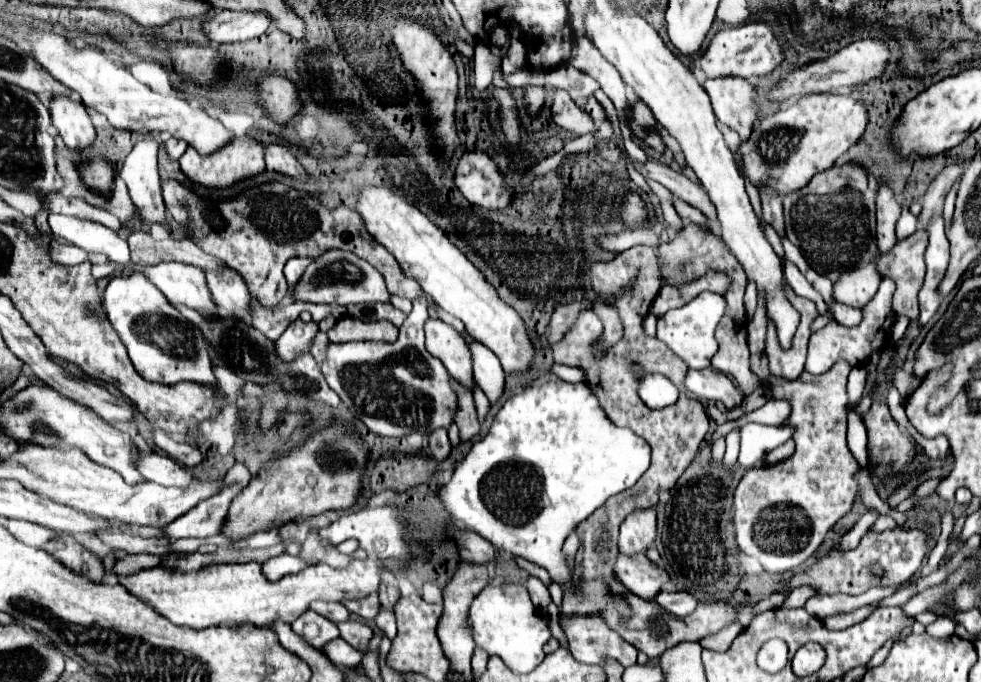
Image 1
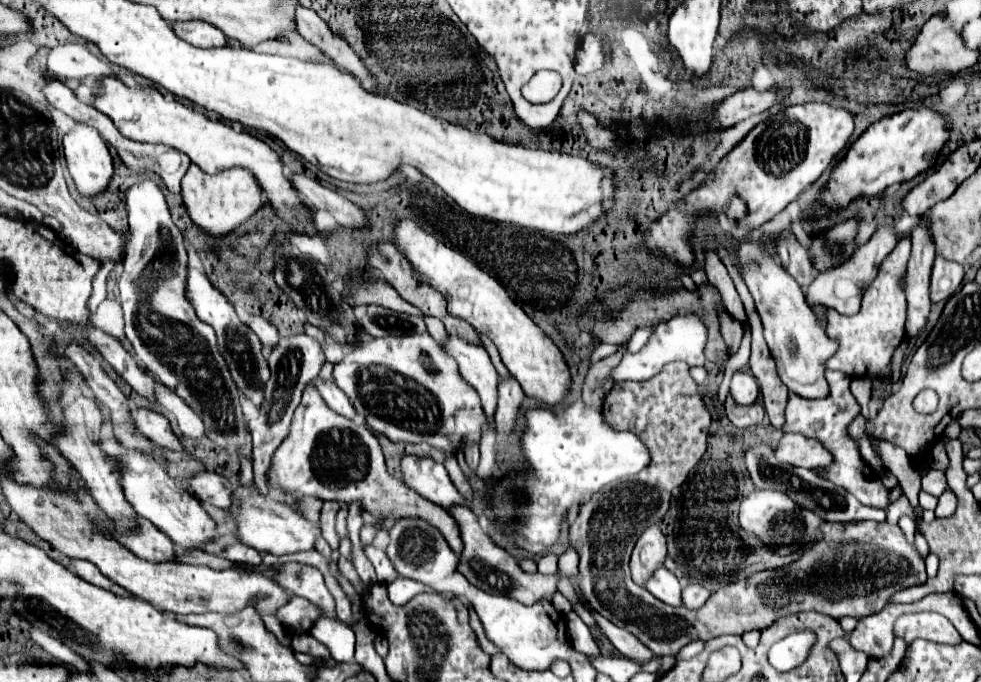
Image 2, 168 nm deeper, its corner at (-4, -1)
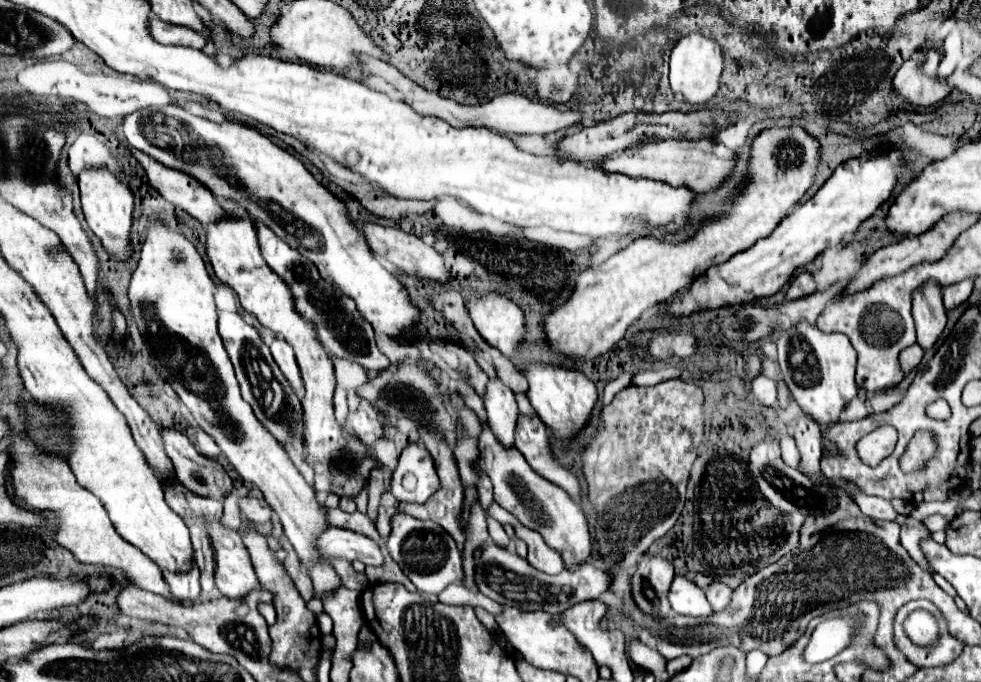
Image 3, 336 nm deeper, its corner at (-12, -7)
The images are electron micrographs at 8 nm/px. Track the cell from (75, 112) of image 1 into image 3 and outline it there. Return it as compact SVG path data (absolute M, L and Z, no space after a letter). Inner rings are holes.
M90 167L84 169L78 175L78 187L80 187L80 197L82 197L82 209L86 223L90 229L100 237L102 245L114 259L128 259L130 257L130 245L128 245L128 235L130 235L130 225L132 225L132 211L134 211L134 199L130 187L108 167Z

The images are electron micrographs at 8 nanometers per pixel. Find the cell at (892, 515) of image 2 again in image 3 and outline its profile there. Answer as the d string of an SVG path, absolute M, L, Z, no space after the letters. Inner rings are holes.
M932 515L932 517L924 519L922 523L924 523L932 533L934 533L934 531L944 531L946 525L948 525L948 521L946 521L942 515Z

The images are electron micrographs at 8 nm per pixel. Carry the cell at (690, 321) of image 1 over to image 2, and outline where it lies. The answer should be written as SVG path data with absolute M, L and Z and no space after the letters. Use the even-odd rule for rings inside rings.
M678 315L666 323L660 323L654 327L654 333L650 335L648 343L638 353L624 353L620 365L612 371L614 381L644 381L654 377L662 365L672 361L686 361L688 365L704 365L704 343L706 343L706 325L696 315Z

